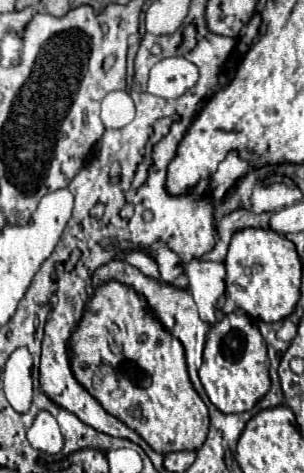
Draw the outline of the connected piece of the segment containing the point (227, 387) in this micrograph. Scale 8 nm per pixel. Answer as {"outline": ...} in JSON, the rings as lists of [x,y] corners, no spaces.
{"outline":[[[231,312],[209,330],[199,378],[211,404],[221,412],[247,412],[269,392],[271,380],[267,364],[267,346],[255,322],[247,314]]]}

